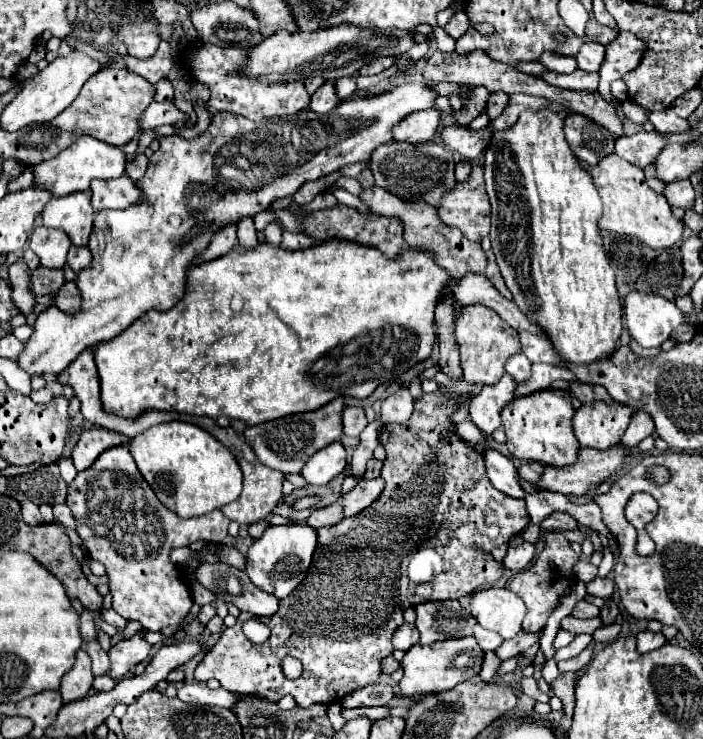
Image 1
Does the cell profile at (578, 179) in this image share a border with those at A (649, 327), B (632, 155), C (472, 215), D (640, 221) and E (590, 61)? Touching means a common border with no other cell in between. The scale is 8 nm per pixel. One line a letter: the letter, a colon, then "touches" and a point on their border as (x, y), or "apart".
A: touches (623, 318)
B: apart
C: touches (488, 197)
D: touches (598, 194)
E: apart

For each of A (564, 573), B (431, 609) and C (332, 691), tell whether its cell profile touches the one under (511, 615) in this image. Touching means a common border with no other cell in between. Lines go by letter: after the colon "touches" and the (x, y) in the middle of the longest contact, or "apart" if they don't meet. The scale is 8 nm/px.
A: touches (523, 603)
B: touches (472, 615)
C: touches (480, 589)

